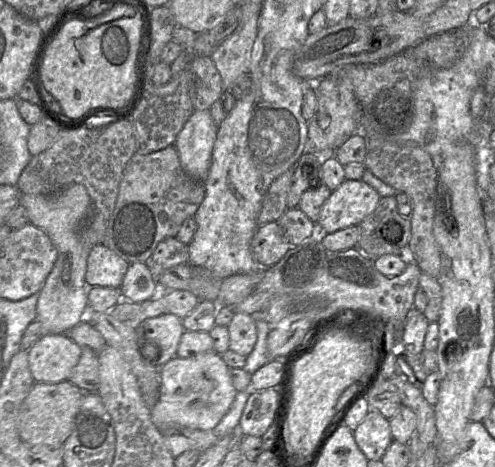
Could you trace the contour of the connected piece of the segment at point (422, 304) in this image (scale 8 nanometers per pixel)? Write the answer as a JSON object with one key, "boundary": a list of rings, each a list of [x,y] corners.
{"boundary":[[[422,272],[415,293],[414,306],[430,322],[438,322],[442,305],[442,289],[438,279]]]}

